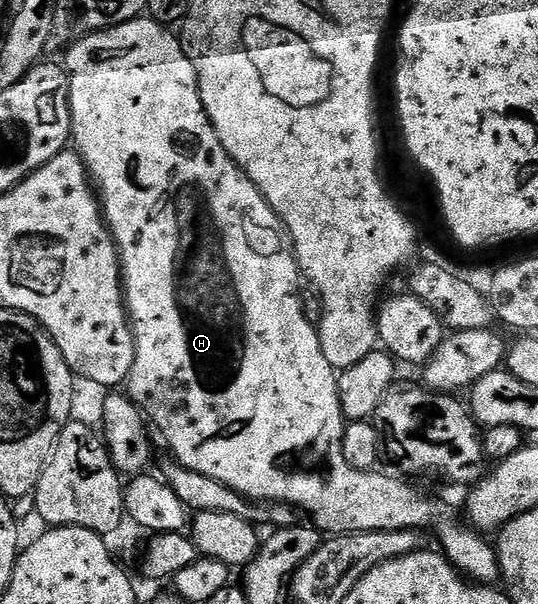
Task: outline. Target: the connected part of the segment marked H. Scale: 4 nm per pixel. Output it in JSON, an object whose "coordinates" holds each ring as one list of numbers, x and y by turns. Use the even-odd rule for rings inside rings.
{"coordinates":[[140,16,125,24,110,26,96,34,85,36,79,42,66,47,65,69,71,93,71,137,74,149,83,159,87,177,91,179,101,209,105,215,111,238,119,251,123,300,127,307,127,317,131,323,131,335,135,341,135,359,125,383,125,393,140,410,146,421,163,433,167,446,172,450,174,461,186,470,197,472,206,478,228,486,236,494,250,498,252,502,282,504,296,511,308,514,316,530,327,536,342,536,357,532,393,532,394,530,435,530,439,537,438,549,444,559,450,562,464,579,475,584,495,584,500,581,499,555,496,547,487,543,484,535,476,532,462,521,454,522,451,514,439,502,418,494,407,482,390,478,380,472,355,470,345,464,341,445,341,431,345,419,341,412,341,402,337,396,339,379,337,372,325,360,319,344,319,331,316,323,307,319,303,306,299,303,301,275,295,263,294,253,285,245,285,238,278,229,274,230,267,221,273,215,267,201,257,192,257,188,241,172,238,165,221,148,221,140,213,132,211,121,207,119,197,84,197,72,185,56,183,43,170,34,168,27,150,16]]}

